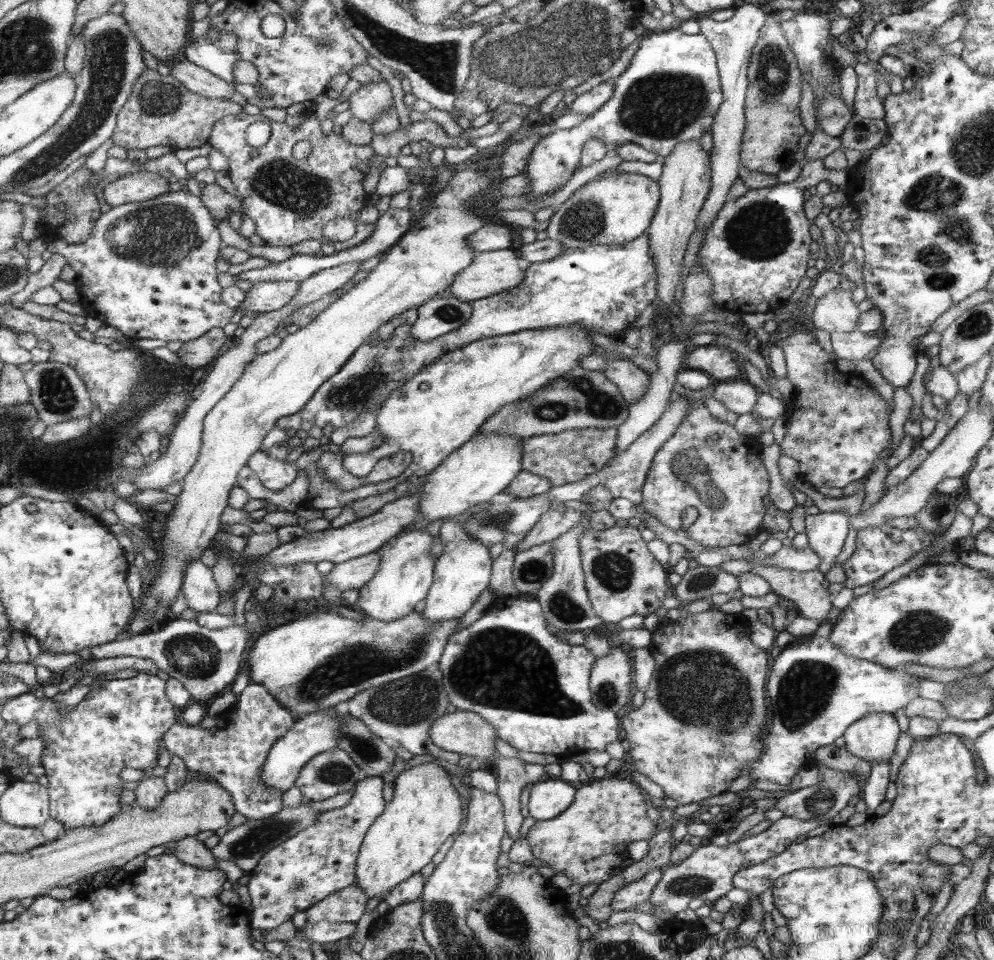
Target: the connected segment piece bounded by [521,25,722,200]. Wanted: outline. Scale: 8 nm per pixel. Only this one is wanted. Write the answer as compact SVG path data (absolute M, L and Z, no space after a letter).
M677 25L668 31L643 36L640 48L634 54L630 66L613 82L615 95L612 99L580 124L571 129L552 130L551 133L544 135L544 139L536 143L526 171L521 173L530 180L522 196L530 196L530 200L536 200L548 192L560 190L573 177L579 166L583 148L592 139L602 140L604 146L609 149L622 146L624 143L642 145L649 152L656 154L658 161L662 162L675 151L678 144L690 141L690 138L700 138L702 132L710 128L712 118L718 114L718 106L721 106L720 102L722 102L721 83L716 74L714 52L711 42L701 33L690 36L684 34Z

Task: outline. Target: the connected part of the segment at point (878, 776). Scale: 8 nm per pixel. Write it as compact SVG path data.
M890 760L872 763L870 776L862 784L862 791L859 795L859 798L866 802L867 814L870 817L874 815L876 808L886 800L888 784L890 784Z

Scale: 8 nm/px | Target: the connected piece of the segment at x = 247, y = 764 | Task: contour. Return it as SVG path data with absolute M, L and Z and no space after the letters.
M250 682L224 718L210 729L199 725L176 724L168 730L164 746L179 756L197 777L212 780L231 793L235 808L250 820L266 820L283 808L282 791L263 784L262 772L275 742L295 726L298 716L280 704L264 685Z

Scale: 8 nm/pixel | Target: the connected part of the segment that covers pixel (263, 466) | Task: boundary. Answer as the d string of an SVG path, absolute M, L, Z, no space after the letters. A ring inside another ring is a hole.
M262 450L256 451L256 454L251 456L248 468L254 470L260 482L271 491L282 491L288 484L292 484L299 470L295 462L271 458Z

